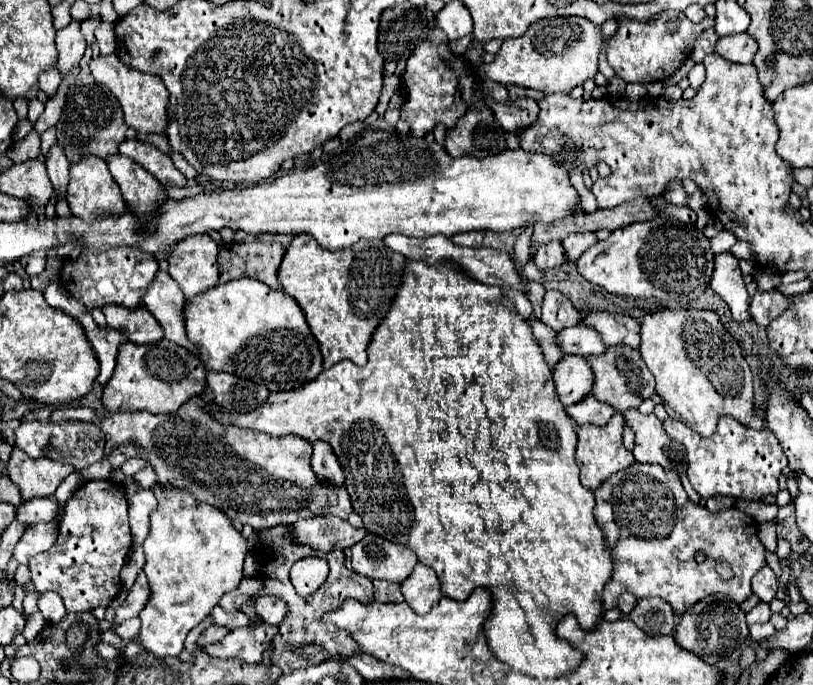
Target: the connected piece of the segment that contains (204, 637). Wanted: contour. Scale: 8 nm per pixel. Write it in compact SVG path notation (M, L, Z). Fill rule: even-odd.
M210 626L210 628L206 628L206 630L200 634L200 638L198 638L198 646L204 648L204 646L208 646L208 644L216 644L216 642L220 642L220 640L226 636L226 632L228 632L228 628Z

